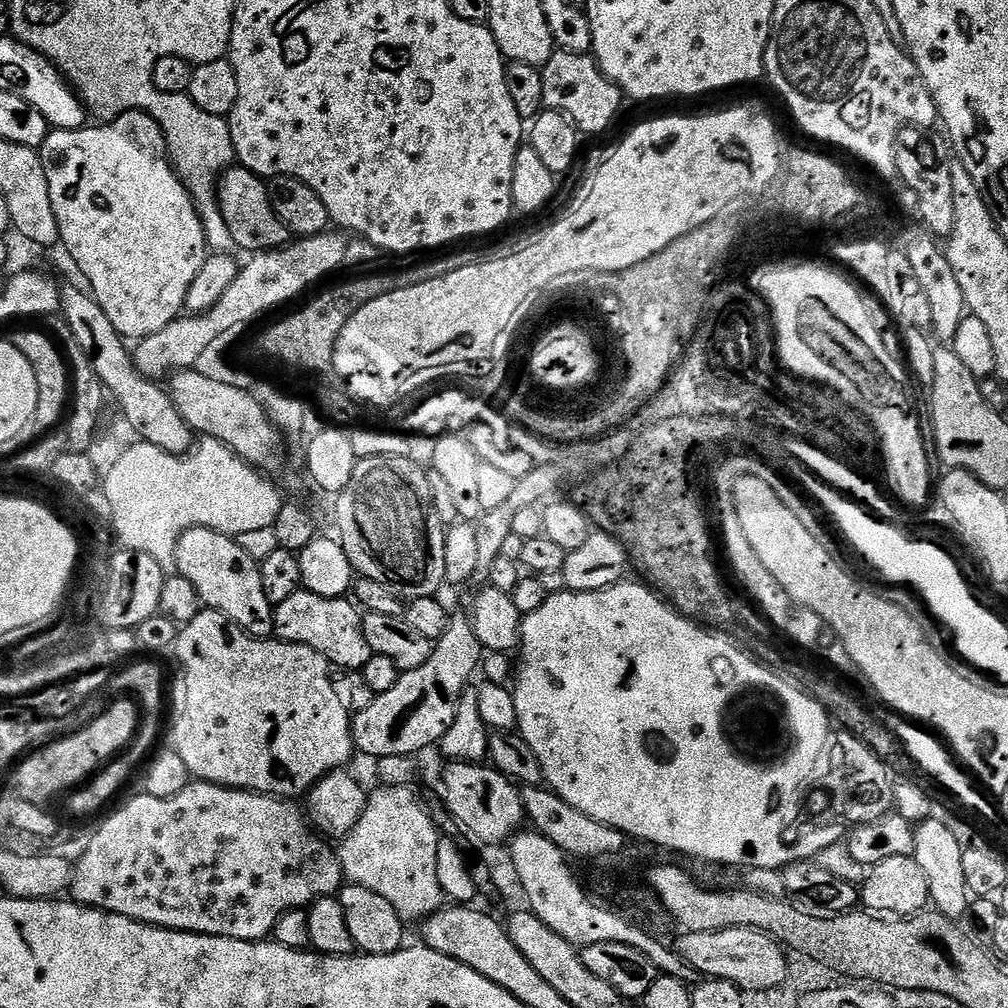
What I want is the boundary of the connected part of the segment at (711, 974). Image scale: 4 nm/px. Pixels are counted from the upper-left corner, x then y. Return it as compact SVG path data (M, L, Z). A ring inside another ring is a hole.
M727 928L717 932L684 932L681 940L674 944L680 957L693 968L701 977L713 980L725 980L734 982L743 993L757 992L758 990L770 990L780 988L789 983L786 952L781 945L777 944L771 936L760 932L757 928Z

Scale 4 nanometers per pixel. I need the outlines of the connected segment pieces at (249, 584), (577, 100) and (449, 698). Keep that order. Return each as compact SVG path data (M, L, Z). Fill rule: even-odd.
M209 528L186 530L176 543L176 572L190 578L205 609L221 612L250 636L268 638L274 632L274 605L266 598L266 590L262 590L262 574L257 557L252 557L240 544L243 543L239 539Z
M553 51L542 69L542 94L545 109L562 112L581 133L596 136L612 124L620 112L622 93L612 80L606 79L604 71L591 55L583 52Z
M454 612L448 621L446 634L438 641L435 641L430 658L426 658L426 662L422 662L422 666L418 666L409 672L401 672L398 682L394 682L391 690L379 693L374 698L374 702L370 702L370 706L366 706L366 710L355 713L351 717L352 721L352 747L357 753L360 752L364 756L372 756L371 758L379 758L382 756L411 756L415 757L416 752L420 752L423 748L439 745L440 739L446 734L446 730L450 728L450 724L454 720L454 714L457 712L457 704L461 695L471 683L471 676L479 669L482 662L484 649L474 634L471 615L467 612Z

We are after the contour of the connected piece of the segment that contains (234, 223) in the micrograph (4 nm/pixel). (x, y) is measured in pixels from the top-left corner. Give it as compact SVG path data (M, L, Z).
M243 166L227 168L218 181L216 201L220 204L222 218L226 218L226 226L230 226L232 242L237 249L245 248L248 254L255 254L283 248L289 243L288 227L278 219L270 206L267 183L250 169Z

